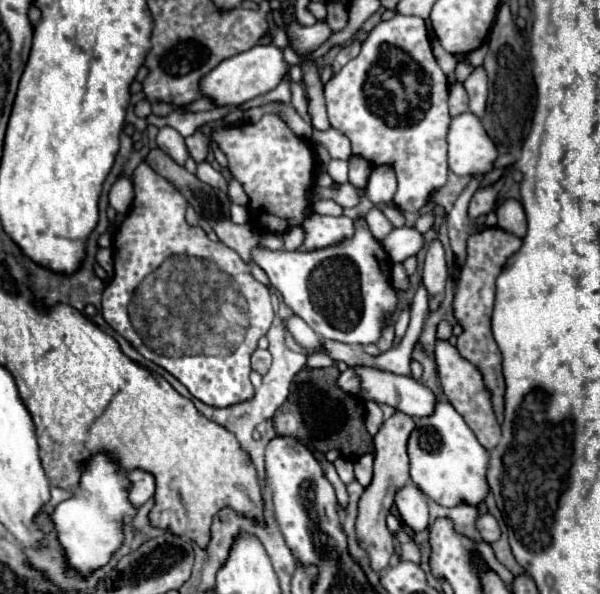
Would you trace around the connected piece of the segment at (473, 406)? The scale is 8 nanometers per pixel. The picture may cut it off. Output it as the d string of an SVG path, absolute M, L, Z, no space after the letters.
M437 341L435 361L439 367L439 377L441 377L441 385L443 385L443 391L447 395L447 401L463 415L463 419L467 421L469 429L475 433L479 443L485 449L493 449L497 445L497 441L501 439L501 427L495 421L495 413L491 409L489 393L485 391L485 385L481 381L481 373L477 371L477 367L473 367L469 361L465 361L457 353L457 349L453 345L449 345L447 341Z

